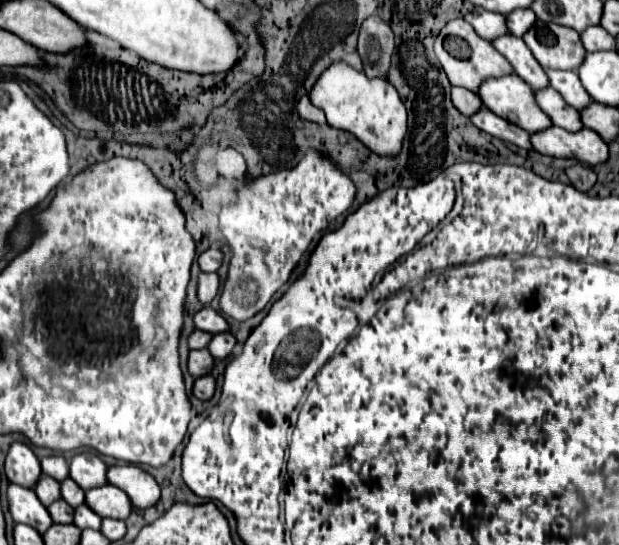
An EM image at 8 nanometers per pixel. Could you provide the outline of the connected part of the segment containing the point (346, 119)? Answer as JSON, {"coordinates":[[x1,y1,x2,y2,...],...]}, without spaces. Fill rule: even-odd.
{"coordinates":[[335,62,315,82,309,98,325,112,327,122,333,128,351,132,355,138,359,138,359,142,369,146,371,152,387,158,393,158,401,152,403,138,407,134,407,110,397,90,389,82,369,80,363,72,345,66,345,62]]}

